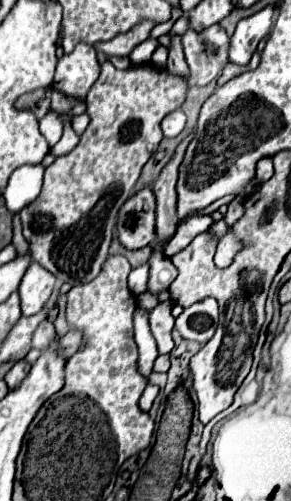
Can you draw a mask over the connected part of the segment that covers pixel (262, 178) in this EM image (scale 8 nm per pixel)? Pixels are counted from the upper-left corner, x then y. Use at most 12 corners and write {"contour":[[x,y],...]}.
{"contour":[[262,158],[256,166],[256,180],[266,182],[274,174],[272,158]]}

